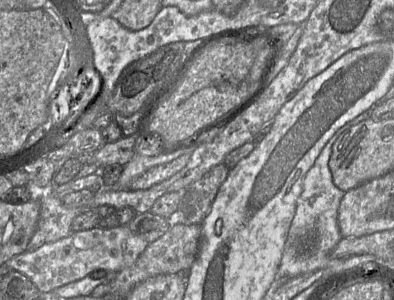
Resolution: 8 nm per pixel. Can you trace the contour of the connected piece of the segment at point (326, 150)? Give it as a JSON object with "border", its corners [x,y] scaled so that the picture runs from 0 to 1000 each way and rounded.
{"border":[[[939,370],[916,377],[891,403],[871,417],[822,483],[794,553],[777,577],[769,600],[769,630],[754,663],[749,717],[741,730],[728,800],[721,820],[713,873],[703,903],[703,927],[749,923],[774,910],[792,910],[810,893],[825,893],[840,860],[787,857],[787,833],[817,833],[840,840],[868,793],[858,753],[858,690],[876,640],[860,630],[845,607],[835,560],[835,530],[848,473],[868,443],[916,403],[939,397]]]}

